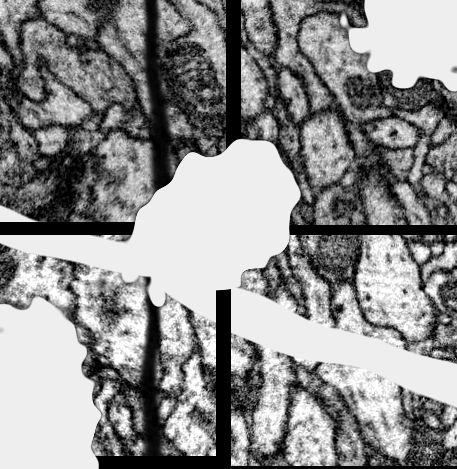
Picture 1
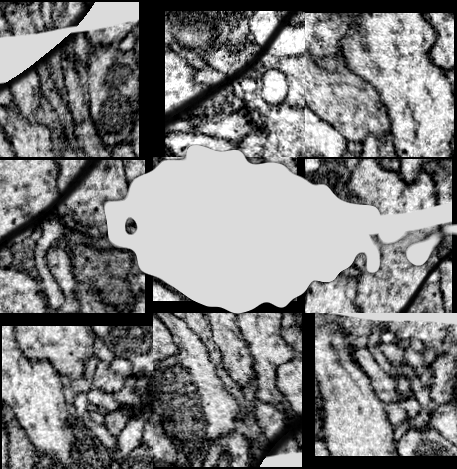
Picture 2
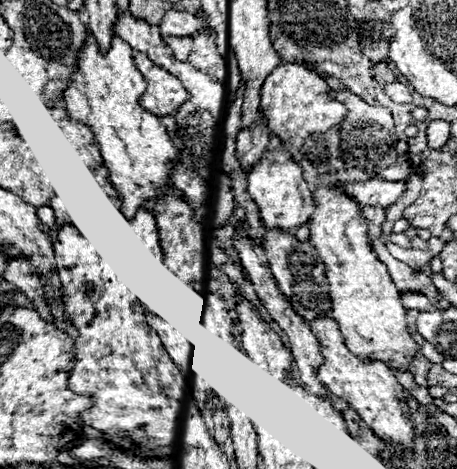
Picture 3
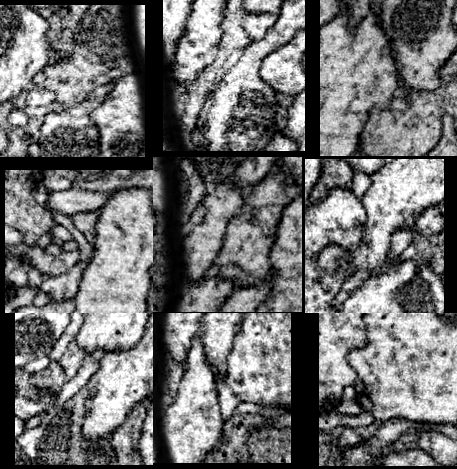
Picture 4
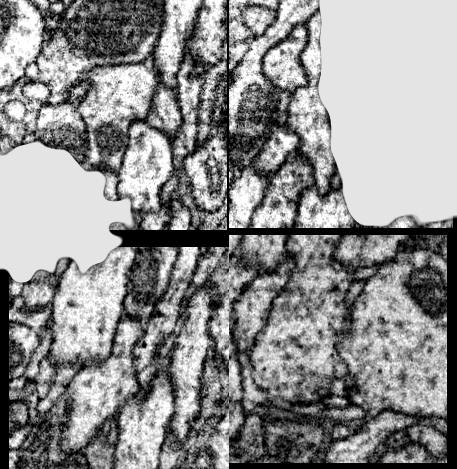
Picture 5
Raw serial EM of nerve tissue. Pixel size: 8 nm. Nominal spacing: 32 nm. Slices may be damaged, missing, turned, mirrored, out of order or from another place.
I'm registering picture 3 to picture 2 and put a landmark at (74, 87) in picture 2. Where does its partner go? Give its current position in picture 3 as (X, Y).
(253, 267)

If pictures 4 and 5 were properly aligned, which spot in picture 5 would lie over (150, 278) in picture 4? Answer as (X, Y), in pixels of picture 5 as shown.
(125, 281)

